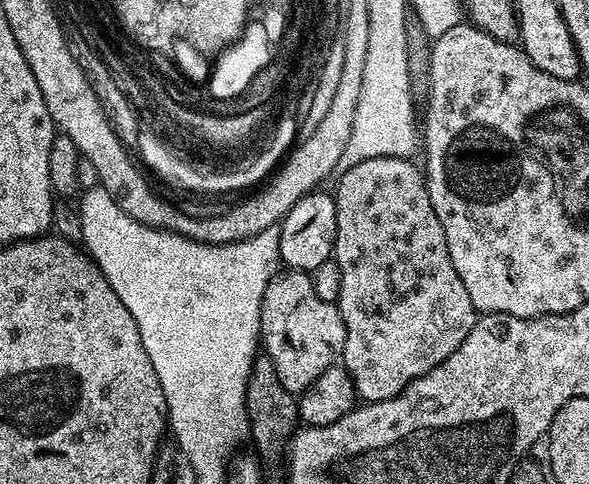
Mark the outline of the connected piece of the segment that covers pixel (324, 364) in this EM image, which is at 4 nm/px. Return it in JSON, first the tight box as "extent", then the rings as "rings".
{"extent":[260,269,346,393],"rings":[[[282,269],[272,277],[272,281],[268,281],[268,289],[264,289],[262,298],[260,321],[261,346],[275,366],[284,389],[293,393],[310,388],[324,369],[335,366],[344,349],[346,330],[337,303],[319,297],[313,278],[305,271]]]}

